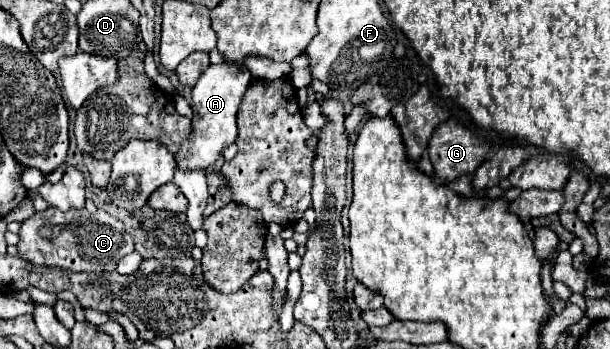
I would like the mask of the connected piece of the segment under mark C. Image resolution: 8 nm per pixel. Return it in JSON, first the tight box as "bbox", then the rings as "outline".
{"bbox":[18,207,134,273],"outline":[[[48,207],[46,211],[34,213],[26,221],[22,221],[18,241],[18,255],[34,265],[60,267],[70,271],[92,271],[92,273],[108,273],[116,269],[116,263],[134,251],[132,235],[126,231],[124,223],[104,209],[96,209],[90,213],[88,209],[70,209],[66,213],[56,207]]]}

